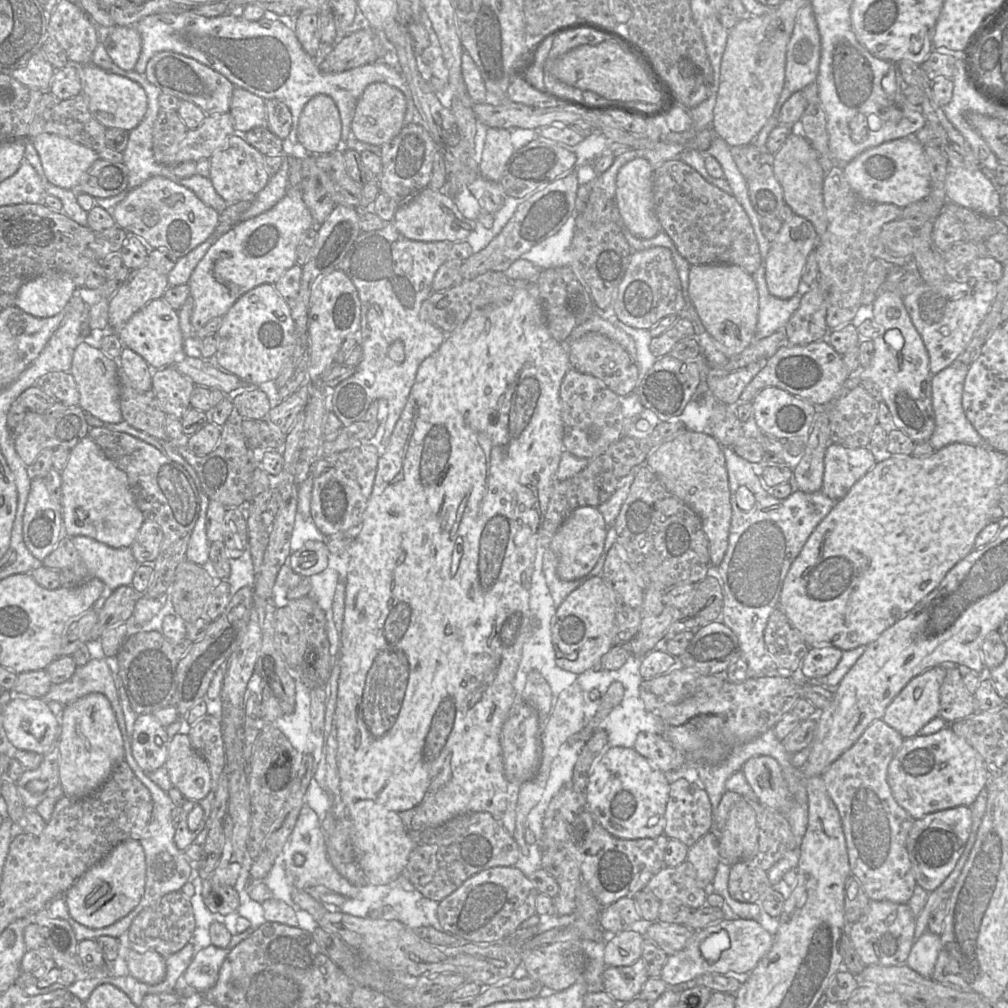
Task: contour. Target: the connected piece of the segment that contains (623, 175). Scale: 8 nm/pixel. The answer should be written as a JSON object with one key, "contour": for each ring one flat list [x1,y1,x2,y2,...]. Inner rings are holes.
{"contour":[[637,157,624,164,616,177,616,205,627,229,640,239,651,239,663,230,654,208,653,174,650,163,645,158]]}

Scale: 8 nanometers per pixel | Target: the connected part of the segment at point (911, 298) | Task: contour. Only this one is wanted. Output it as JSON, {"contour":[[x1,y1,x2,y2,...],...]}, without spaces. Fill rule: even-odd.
{"contour":[[947,279,938,284,922,283,903,297,904,306,927,349,932,375,949,367,965,350,996,295,996,283,993,282,977,279,958,282]]}

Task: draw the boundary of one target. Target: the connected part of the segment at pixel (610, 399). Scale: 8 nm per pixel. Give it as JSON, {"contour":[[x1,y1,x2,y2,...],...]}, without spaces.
{"contour":[[570,369,560,387,561,417,565,450,576,457,593,459,623,436,624,415,621,398,603,381]]}

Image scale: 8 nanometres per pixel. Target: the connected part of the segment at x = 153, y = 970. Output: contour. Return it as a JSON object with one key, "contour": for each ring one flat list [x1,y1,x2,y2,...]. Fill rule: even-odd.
{"contour":[[125,942,120,946,119,956,125,959,131,976,146,984,158,984,166,975,166,958,153,950,134,948]]}

